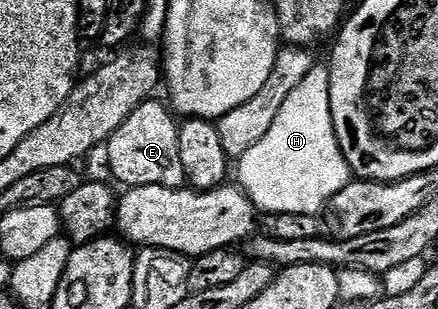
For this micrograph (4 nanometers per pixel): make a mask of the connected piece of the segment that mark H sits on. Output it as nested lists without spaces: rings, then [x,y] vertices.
[[[317,65],[306,73],[305,79],[298,84],[298,89],[286,97],[282,109],[278,109],[278,117],[274,117],[274,125],[270,125],[270,133],[250,149],[238,161],[240,167],[239,186],[248,200],[255,205],[257,212],[269,215],[282,213],[302,213],[319,216],[327,208],[328,203],[342,189],[346,189],[353,178],[346,157],[340,148],[340,142],[334,129],[332,110],[330,109],[330,73],[328,67]]]

